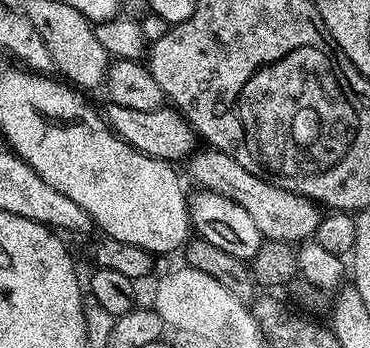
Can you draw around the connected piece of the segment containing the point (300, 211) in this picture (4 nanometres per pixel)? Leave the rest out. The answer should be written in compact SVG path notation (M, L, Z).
M213 149L199 150L189 156L191 175L199 179L201 186L213 189L221 195L227 195L233 203L240 205L248 217L256 225L263 240L298 245L303 241L313 240L316 229L320 225L324 211L321 206L307 195L284 189L280 185L262 179L259 175L248 173L240 161L236 161L228 153Z

